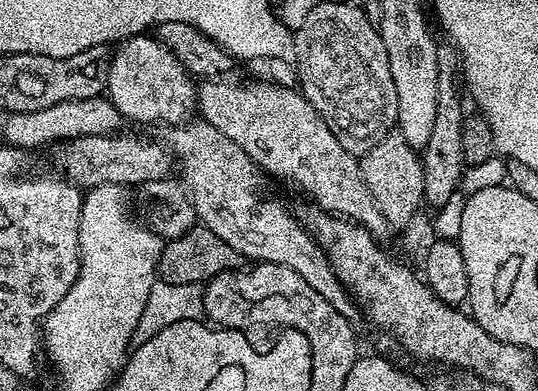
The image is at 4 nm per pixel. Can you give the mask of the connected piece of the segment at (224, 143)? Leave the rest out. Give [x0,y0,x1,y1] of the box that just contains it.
[171,121,355,315]

